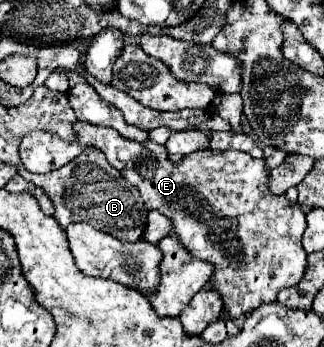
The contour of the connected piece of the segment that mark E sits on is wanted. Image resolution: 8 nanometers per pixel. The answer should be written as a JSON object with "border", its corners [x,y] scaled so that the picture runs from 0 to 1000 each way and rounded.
{"border":[[[231,352],[225,380],[231,380],[231,409],[188,403],[176,386],[139,375],[90,380],[59,427],[71,478],[90,496],[139,501],[151,490],[194,484],[269,427],[312,432],[330,450],[336,473],[361,484],[398,530],[423,536],[460,605],[497,605],[497,617],[534,634],[534,669],[546,669],[571,715],[602,744],[645,749],[664,761],[664,790],[651,801],[651,818],[682,847],[688,876],[719,922],[781,899],[793,882],[818,870],[843,870],[867,830],[917,824],[935,807],[948,778],[948,726],[929,709],[929,680],[941,669],[941,611],[917,582],[892,582],[880,559],[855,565],[830,548],[830,484],[818,478],[818,461],[769,455],[769,444],[744,444],[738,432],[701,432],[701,438],[620,432],[565,455],[540,478],[522,461],[509,421],[472,403],[441,403],[441,409],[392,403],[355,375],[287,363],[269,352]]]}

